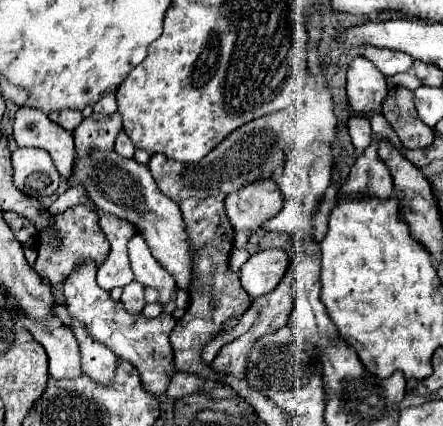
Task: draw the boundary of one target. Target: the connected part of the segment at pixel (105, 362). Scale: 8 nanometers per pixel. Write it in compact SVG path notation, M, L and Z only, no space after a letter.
M72 322L72 328L74 328L74 336L80 344L84 374L88 374L94 382L98 382L102 386L108 386L116 374L116 364L118 364L116 354L112 354L112 350L108 350L100 342L94 342L92 338L88 338L86 330L80 326L80 322Z

